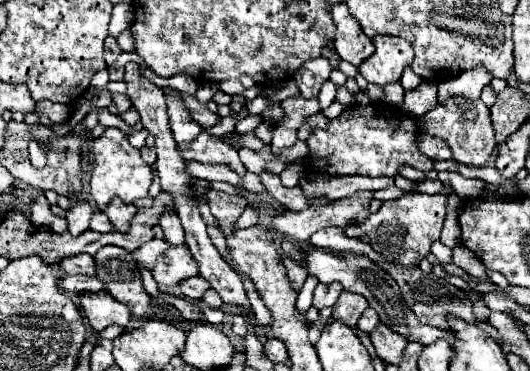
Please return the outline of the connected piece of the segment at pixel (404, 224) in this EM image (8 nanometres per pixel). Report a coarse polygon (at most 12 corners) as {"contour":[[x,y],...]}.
{"contour":[[450,182],[434,196],[406,192],[358,228],[404,268],[430,254],[446,218]]}

